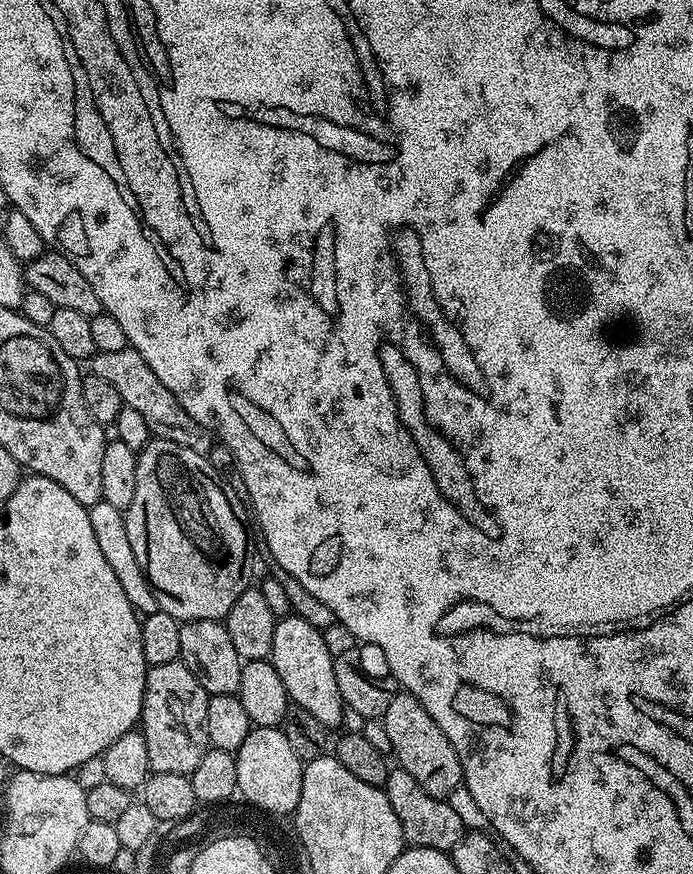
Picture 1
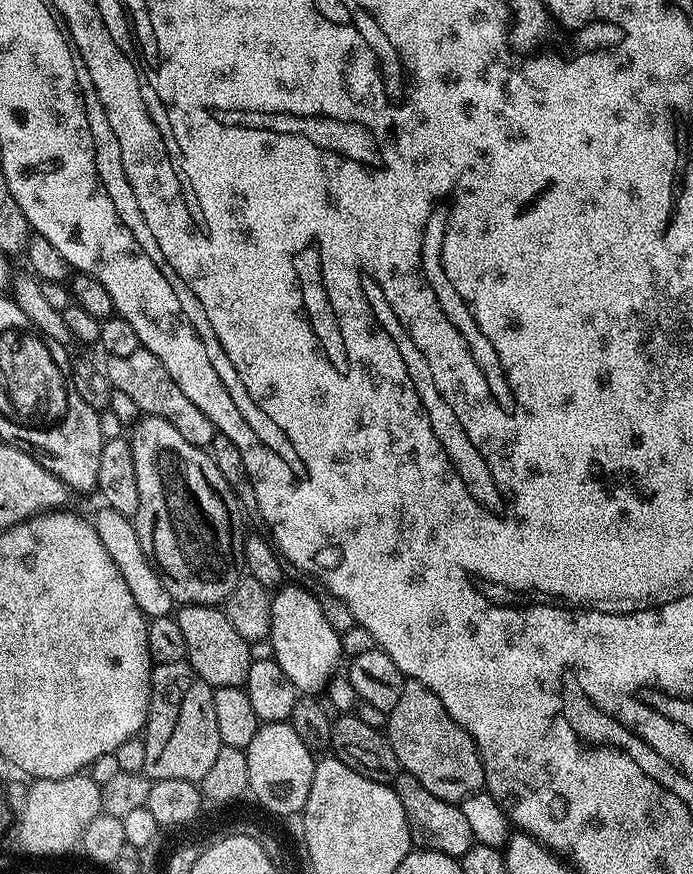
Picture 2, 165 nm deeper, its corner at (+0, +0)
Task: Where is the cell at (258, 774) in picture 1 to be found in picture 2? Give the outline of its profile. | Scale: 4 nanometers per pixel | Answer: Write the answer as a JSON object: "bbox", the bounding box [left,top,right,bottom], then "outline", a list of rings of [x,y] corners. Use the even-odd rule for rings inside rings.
{"bbox":[246,723,317,817],"outline":[[[261,723],[246,750],[246,767],[250,769],[250,782],[247,791],[251,799],[256,799],[265,813],[270,814],[276,808],[273,817],[286,816],[288,812],[303,813],[306,798],[310,794],[310,782],[314,782],[314,770],[317,757],[312,749],[298,738],[291,723]]]}

